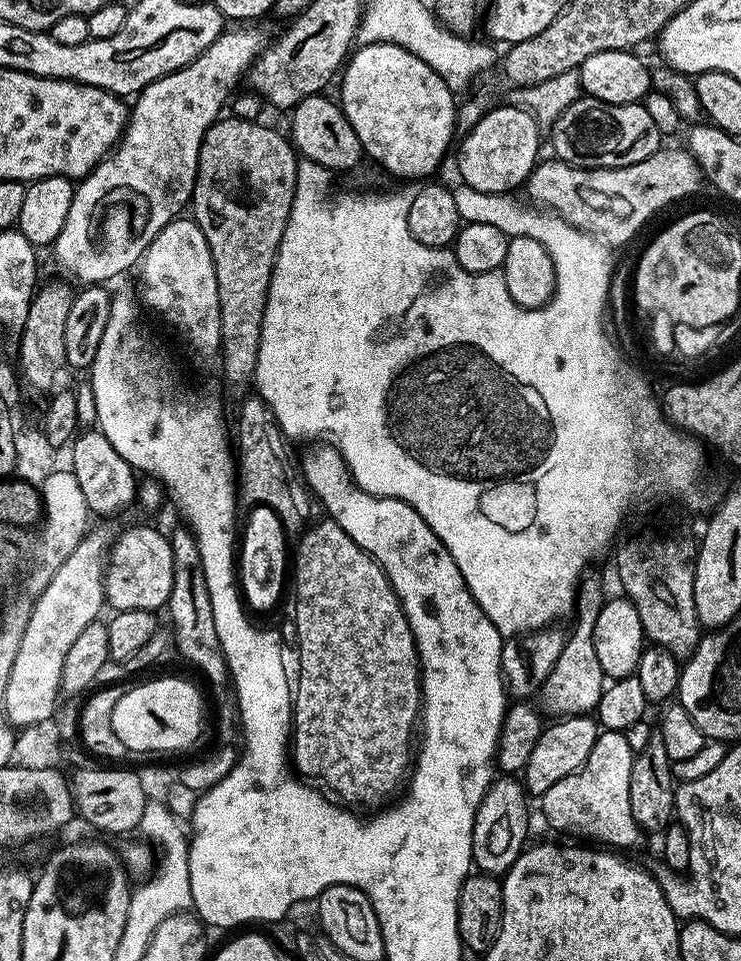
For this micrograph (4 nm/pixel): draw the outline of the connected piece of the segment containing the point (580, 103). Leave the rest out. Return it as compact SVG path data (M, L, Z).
M581 95L568 105L550 127L555 159L575 168L621 168L642 162L661 151L658 126L646 114L643 103L611 104L593 96Z

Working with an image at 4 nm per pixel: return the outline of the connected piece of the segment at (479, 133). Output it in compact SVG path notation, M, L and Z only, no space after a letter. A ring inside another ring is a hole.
M513 106L500 107L492 107L469 132L463 133L456 164L460 167L459 179L474 190L508 194L513 191L511 188L519 184L521 187L536 167L541 155L542 128L529 111Z

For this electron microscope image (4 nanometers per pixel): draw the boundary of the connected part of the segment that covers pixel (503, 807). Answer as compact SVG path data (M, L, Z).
M503 775L493 779L475 812L474 830L471 832L473 865L483 875L502 876L520 857L530 828L527 791L514 776Z

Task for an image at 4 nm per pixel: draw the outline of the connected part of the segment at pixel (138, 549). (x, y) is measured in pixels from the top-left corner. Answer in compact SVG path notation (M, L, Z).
M128 528L113 539L104 573L104 599L116 612L163 609L173 582L172 541L165 533L163 536L156 528Z

